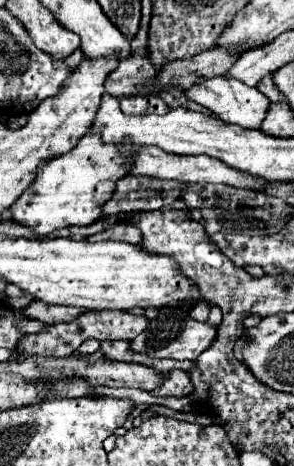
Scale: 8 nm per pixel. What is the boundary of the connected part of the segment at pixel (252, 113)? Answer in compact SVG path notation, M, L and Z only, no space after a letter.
M220 75L214 79L200 79L200 83L194 83L194 87L186 89L184 93L188 99L210 109L224 123L240 125L244 129L260 129L260 123L262 123L262 119L268 111L268 105L270 105L266 95L262 95L256 87L250 87L250 85L242 83L240 79L226 77L226 75Z

